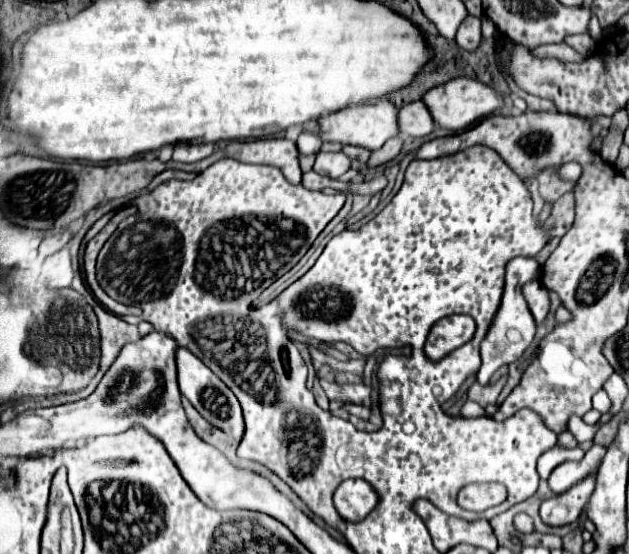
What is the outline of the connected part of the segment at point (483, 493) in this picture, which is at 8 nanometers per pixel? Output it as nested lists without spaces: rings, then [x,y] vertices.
[[[500,483],[468,484],[459,492],[459,504],[465,510],[485,511],[503,503],[507,498],[507,490]]]

